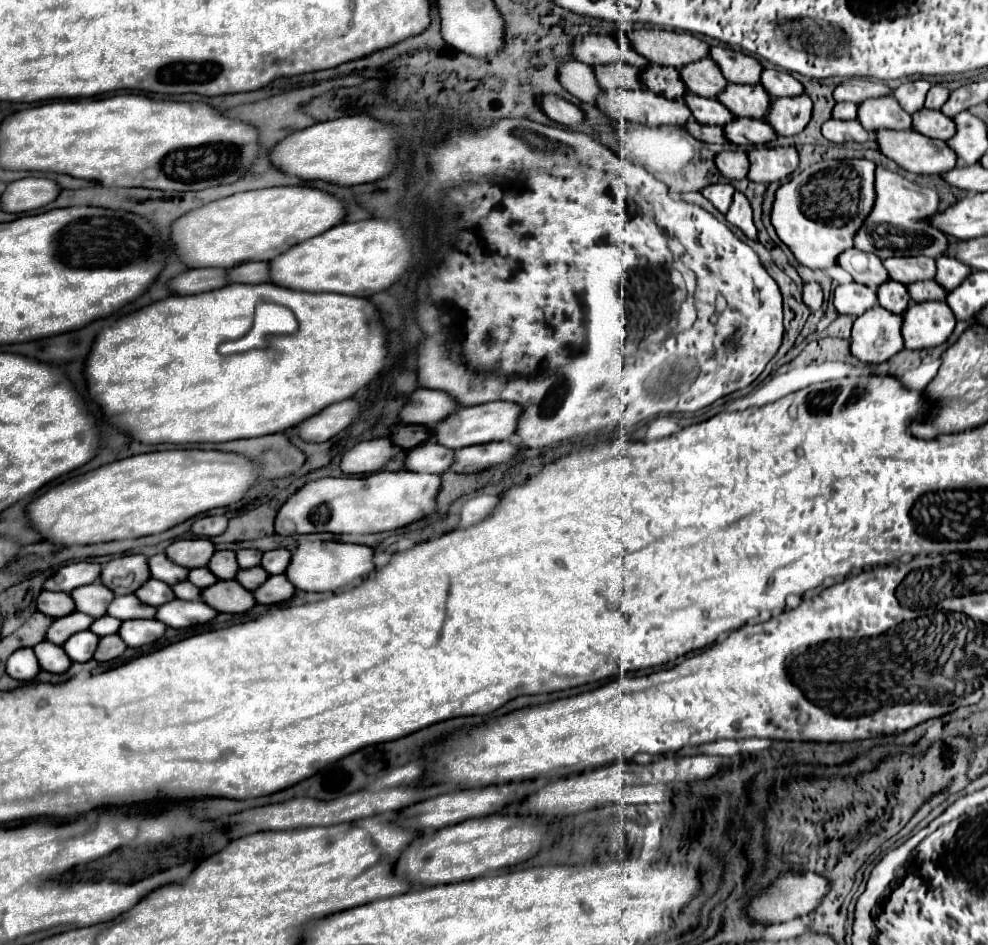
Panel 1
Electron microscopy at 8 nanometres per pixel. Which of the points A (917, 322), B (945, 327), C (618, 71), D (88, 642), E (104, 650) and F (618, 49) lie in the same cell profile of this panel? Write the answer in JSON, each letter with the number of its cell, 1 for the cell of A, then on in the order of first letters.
{"A":1,"B":1,"C":2,"D":3,"E":4,"F":5}

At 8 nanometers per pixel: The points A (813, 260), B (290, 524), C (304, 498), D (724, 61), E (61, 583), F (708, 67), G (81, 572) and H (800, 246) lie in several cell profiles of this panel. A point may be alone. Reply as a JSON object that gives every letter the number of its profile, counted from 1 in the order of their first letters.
{"A":1,"B":2,"C":2,"D":3,"E":4,"F":5,"G":4,"H":1}

